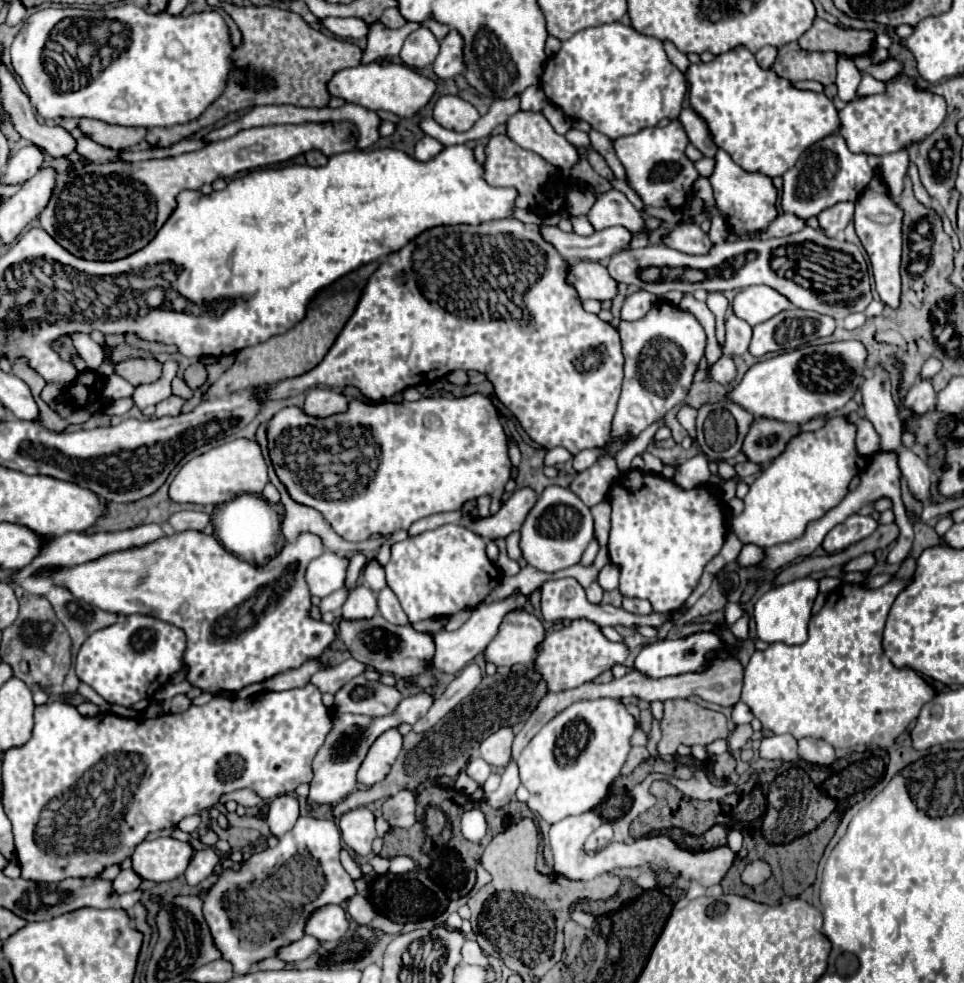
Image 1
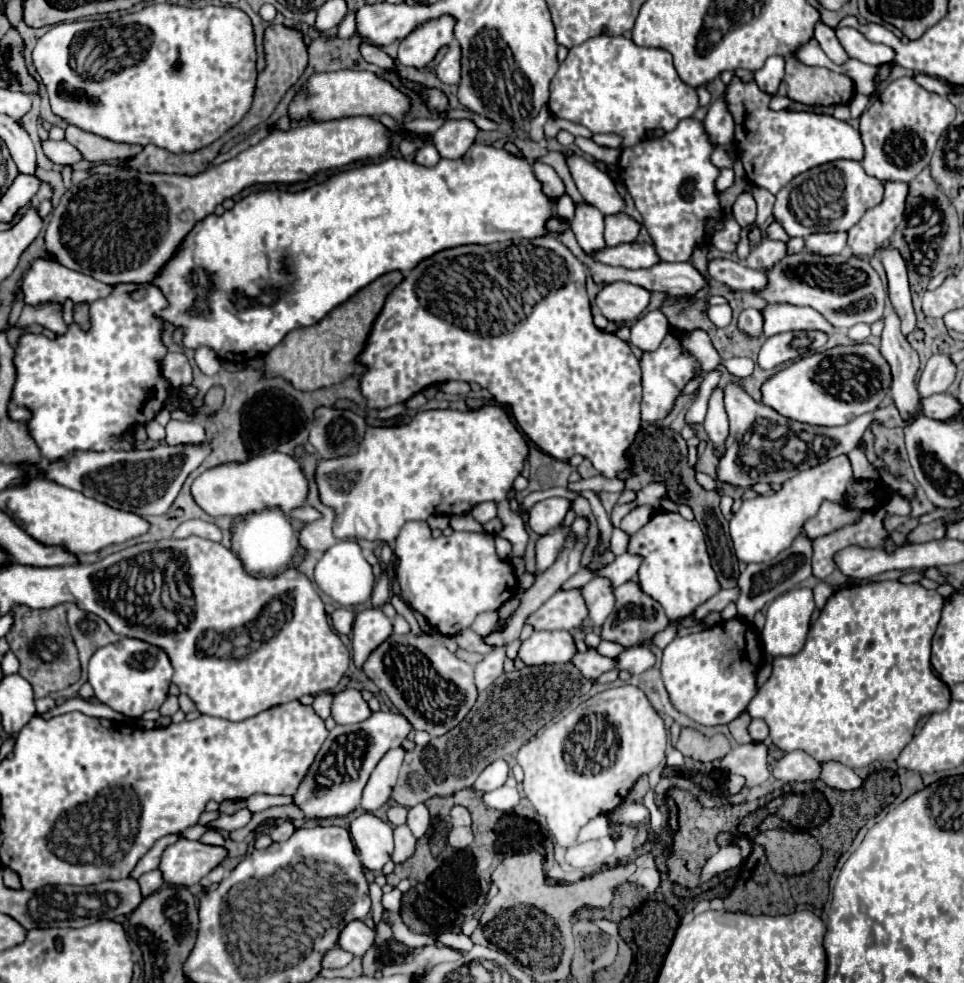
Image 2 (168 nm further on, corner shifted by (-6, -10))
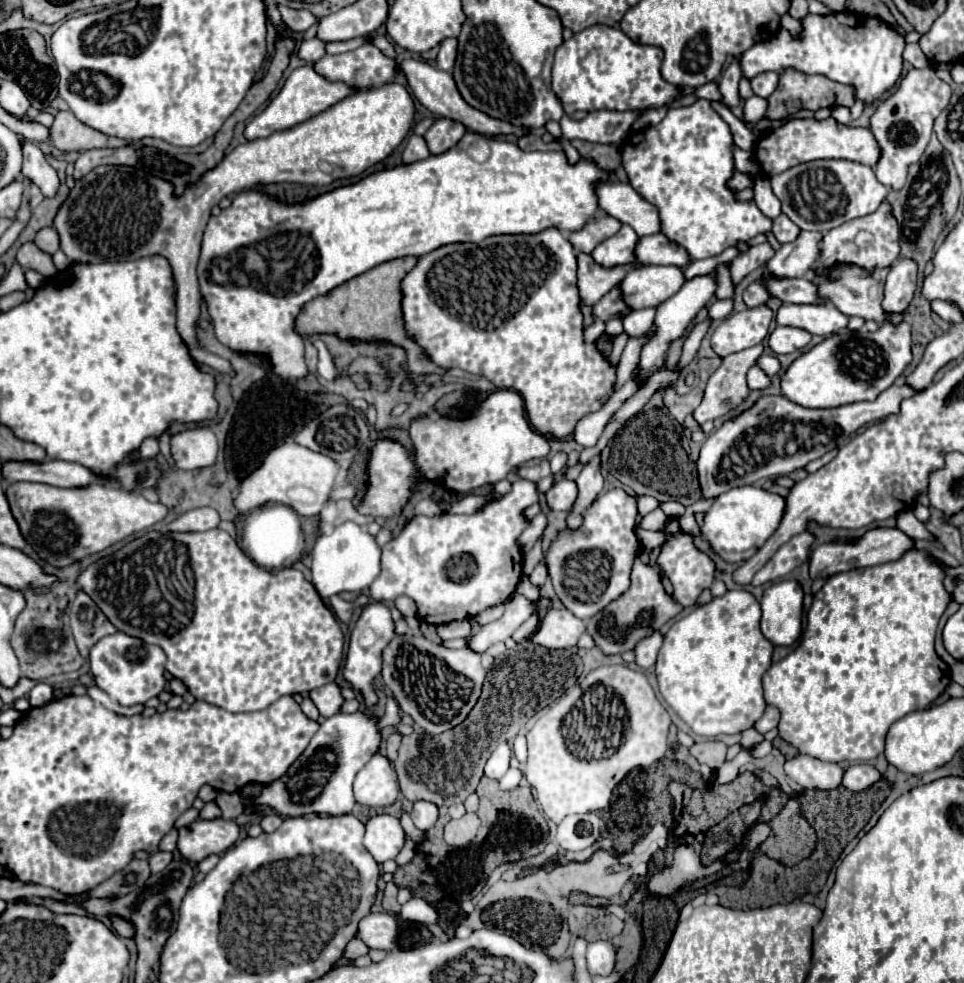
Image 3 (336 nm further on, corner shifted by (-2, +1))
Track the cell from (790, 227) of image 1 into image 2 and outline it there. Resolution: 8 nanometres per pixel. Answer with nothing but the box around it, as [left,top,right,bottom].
[747,238,785,270]

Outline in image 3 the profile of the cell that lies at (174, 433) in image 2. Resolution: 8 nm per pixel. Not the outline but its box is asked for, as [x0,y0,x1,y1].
[171,427,217,469]

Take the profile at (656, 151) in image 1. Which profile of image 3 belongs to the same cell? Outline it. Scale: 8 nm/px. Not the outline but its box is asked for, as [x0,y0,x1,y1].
[621,99,771,259]

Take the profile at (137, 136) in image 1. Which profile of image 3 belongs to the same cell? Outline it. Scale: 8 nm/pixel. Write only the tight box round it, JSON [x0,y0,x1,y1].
[51,111,109,151]

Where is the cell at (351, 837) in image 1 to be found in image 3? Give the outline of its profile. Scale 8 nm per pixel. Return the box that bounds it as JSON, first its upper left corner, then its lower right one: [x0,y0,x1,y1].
[363,815,405,863]

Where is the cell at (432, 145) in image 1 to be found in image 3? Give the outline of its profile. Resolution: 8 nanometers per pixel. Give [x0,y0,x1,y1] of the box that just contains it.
[403,135,431,163]

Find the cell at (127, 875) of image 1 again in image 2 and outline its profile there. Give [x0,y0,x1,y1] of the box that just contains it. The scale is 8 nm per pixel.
[139,868,165,896]

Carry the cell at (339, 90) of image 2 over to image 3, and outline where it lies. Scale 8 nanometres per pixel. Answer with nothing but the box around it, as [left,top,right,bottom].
[245,63,357,139]

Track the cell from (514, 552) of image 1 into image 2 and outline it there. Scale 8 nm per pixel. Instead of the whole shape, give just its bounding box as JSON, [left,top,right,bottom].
[317,404,529,576]

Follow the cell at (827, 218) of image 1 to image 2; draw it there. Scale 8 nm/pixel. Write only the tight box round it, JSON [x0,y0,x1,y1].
[805,232,847,256]

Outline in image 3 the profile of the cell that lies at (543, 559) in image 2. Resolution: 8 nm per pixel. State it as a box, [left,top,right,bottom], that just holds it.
[529,561,547,587]

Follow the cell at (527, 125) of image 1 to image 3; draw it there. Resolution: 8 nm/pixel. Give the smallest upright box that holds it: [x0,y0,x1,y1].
[595,179,659,237]

